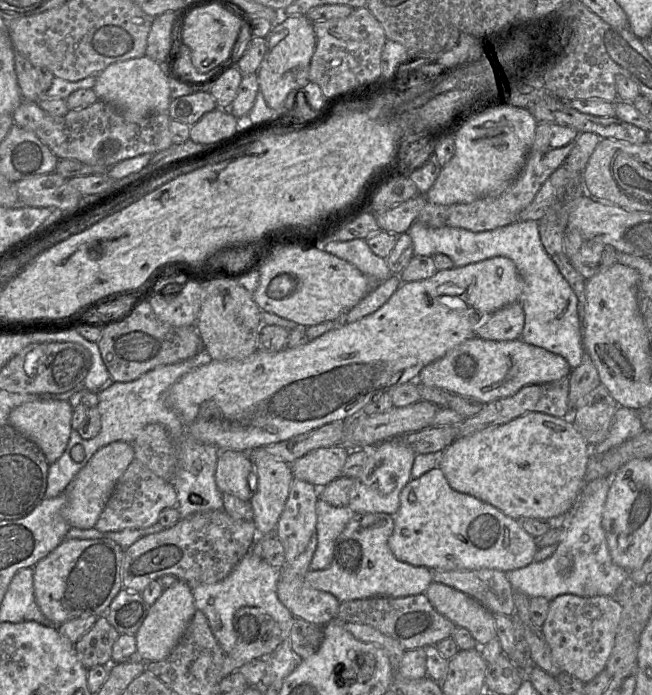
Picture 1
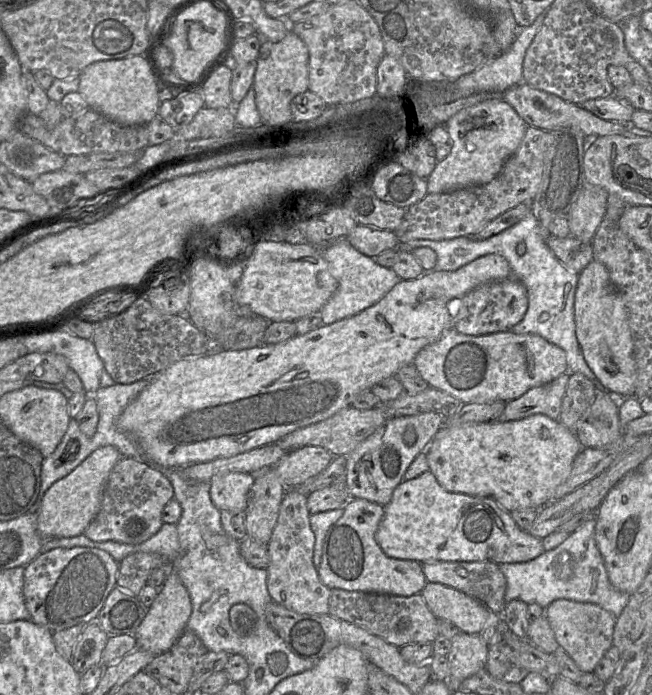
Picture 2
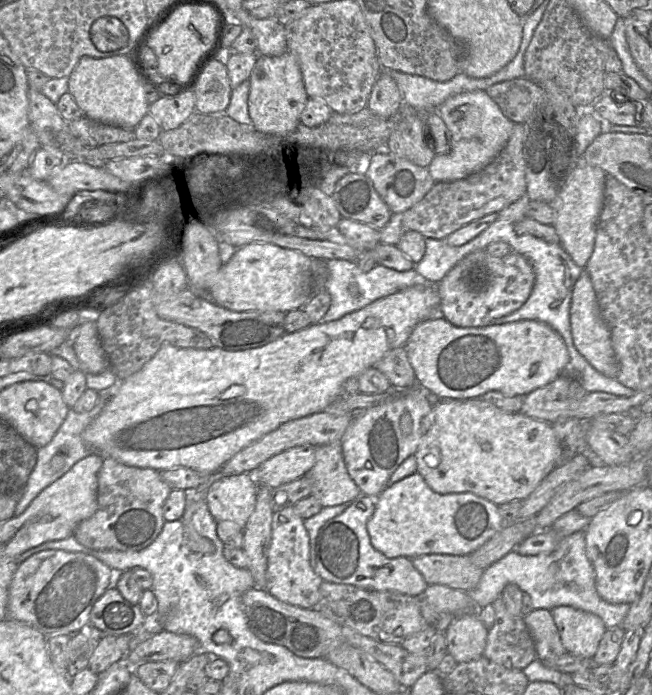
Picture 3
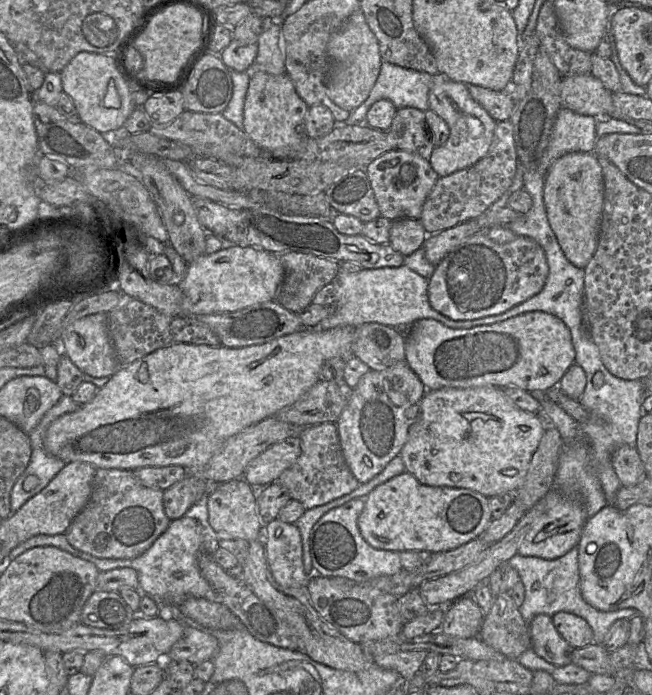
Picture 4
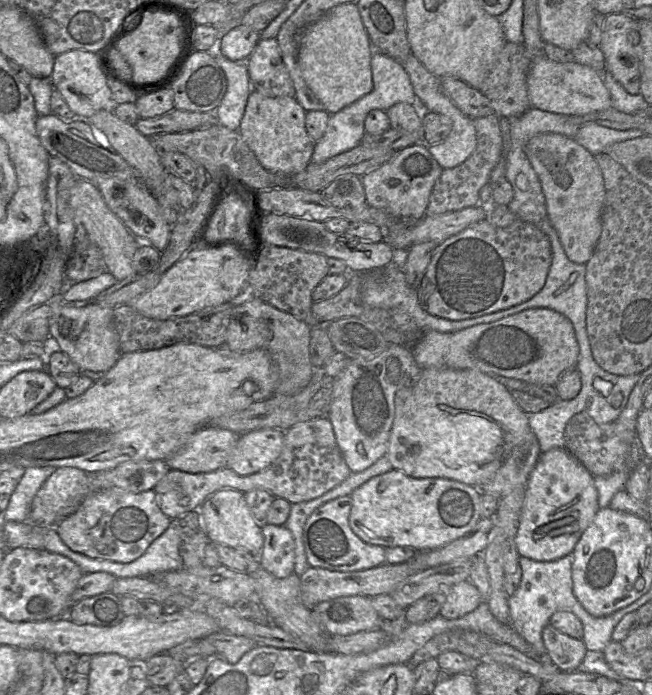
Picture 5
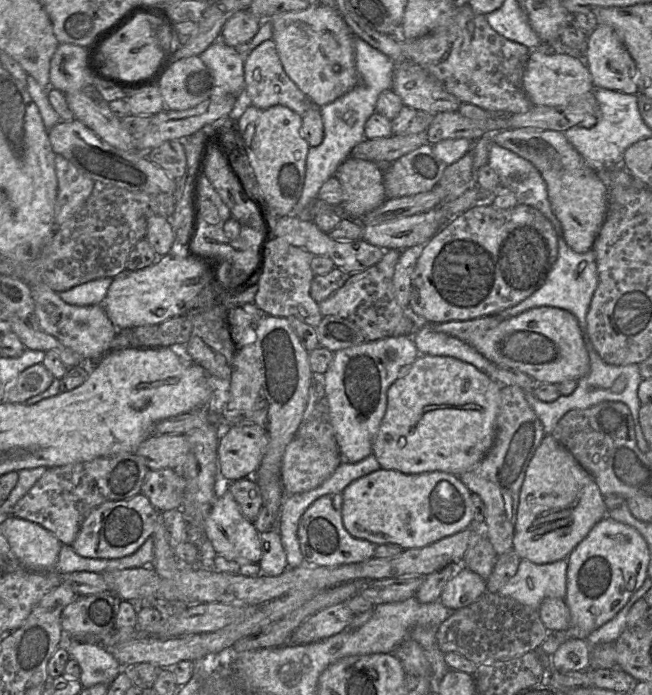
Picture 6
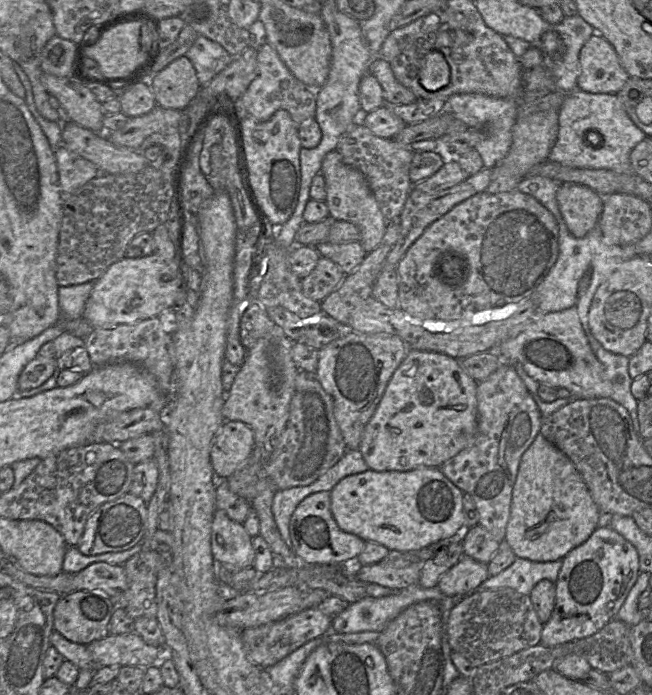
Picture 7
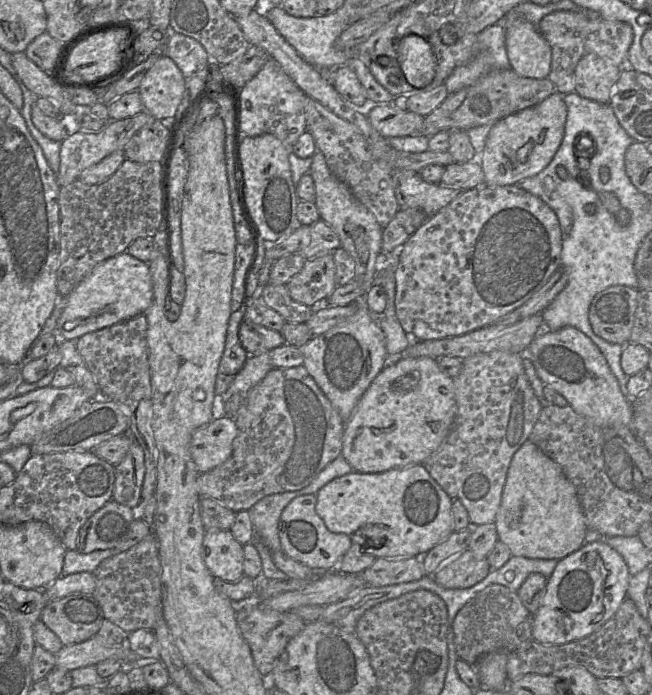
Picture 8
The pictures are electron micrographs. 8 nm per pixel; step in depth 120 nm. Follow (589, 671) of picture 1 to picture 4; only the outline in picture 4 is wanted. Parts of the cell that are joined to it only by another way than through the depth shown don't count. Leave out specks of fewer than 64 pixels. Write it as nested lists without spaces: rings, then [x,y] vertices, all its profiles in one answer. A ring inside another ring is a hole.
[[[560,611],[552,616],[558,633],[574,648],[583,648],[594,642],[593,631],[588,622],[573,613]]]

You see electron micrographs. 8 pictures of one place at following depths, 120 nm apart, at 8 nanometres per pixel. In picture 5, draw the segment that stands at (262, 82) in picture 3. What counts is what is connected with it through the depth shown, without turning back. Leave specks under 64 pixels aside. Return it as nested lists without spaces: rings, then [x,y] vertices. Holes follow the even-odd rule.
[[[252,89],[238,129],[261,166],[272,173],[297,174],[311,160],[314,142],[305,127],[306,111],[295,97],[267,97]]]

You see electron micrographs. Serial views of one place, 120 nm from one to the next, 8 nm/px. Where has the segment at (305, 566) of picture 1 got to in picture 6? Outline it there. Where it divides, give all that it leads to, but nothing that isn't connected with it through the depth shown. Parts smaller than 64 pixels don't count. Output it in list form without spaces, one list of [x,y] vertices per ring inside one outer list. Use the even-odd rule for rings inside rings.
[[[277,529],[259,535],[262,556],[258,562],[261,572],[268,576],[279,576],[287,568],[287,556]]]

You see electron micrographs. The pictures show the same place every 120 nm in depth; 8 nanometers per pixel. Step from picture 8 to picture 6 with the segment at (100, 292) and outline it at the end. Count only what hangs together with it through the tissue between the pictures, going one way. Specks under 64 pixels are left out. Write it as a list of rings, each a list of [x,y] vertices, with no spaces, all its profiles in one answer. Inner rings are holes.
[[[165,255],[141,270],[125,270],[113,278],[103,307],[117,329],[161,324],[194,310],[194,301],[210,285],[205,266],[184,255]]]

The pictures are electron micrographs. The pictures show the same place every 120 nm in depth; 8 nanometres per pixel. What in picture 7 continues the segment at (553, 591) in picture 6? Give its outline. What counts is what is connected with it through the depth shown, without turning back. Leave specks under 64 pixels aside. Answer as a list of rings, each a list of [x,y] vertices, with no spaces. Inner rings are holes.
[[[516,557],[515,561],[495,576],[489,576],[477,589],[496,590],[511,588],[528,595],[541,580],[547,579],[555,583],[562,567],[562,559],[548,562],[536,562]]]

